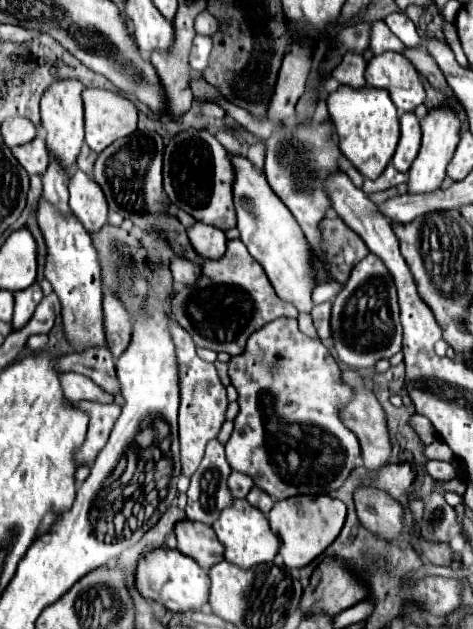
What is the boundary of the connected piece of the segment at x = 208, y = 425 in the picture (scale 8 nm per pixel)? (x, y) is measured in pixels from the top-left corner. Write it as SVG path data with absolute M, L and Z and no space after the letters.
M170 317L170 333L172 333L174 345L176 345L178 369L180 369L178 432L180 451L182 451L182 473L190 477L198 469L198 465L204 457L206 443L220 433L220 427L226 421L228 399L226 399L226 389L220 383L220 377L216 373L216 367L212 363L202 361L196 355L196 345L194 345L192 337L172 317Z

